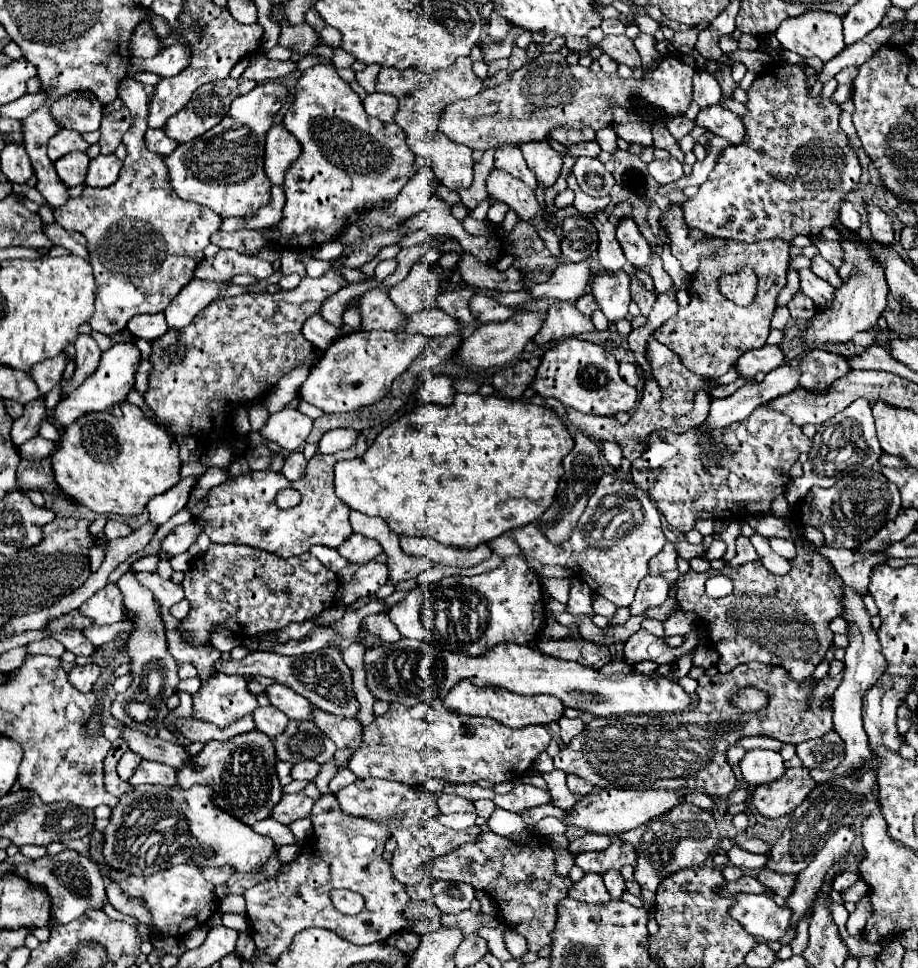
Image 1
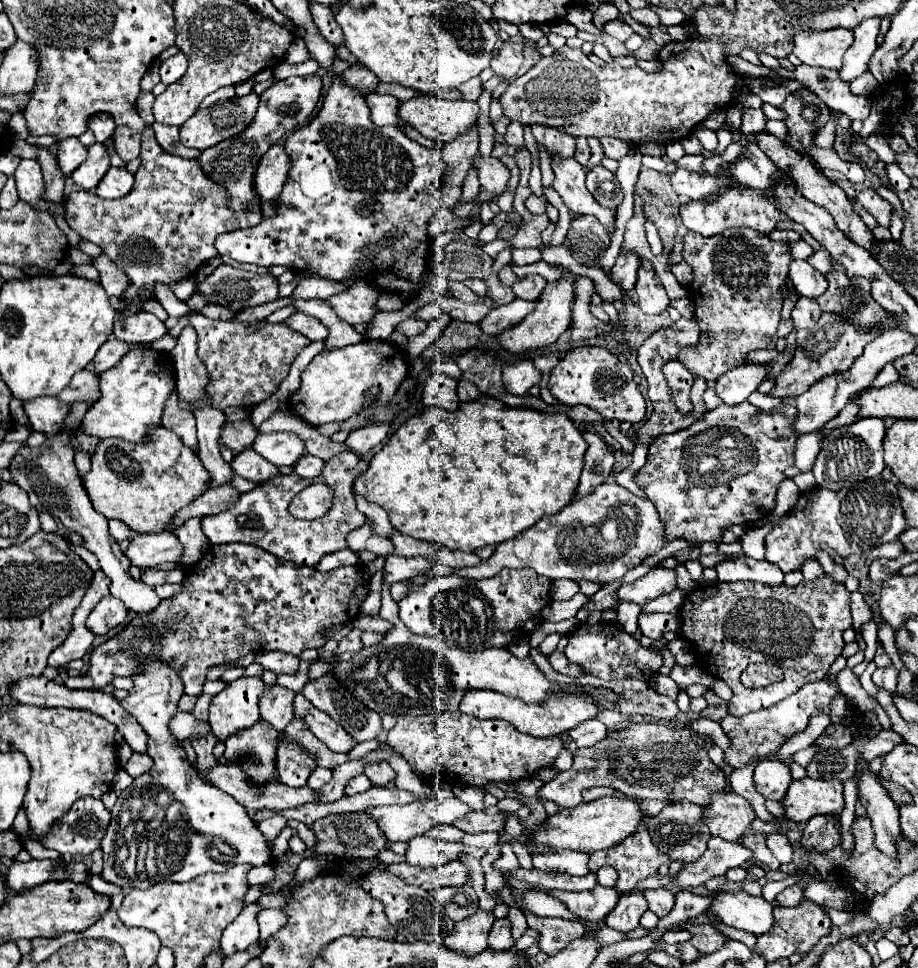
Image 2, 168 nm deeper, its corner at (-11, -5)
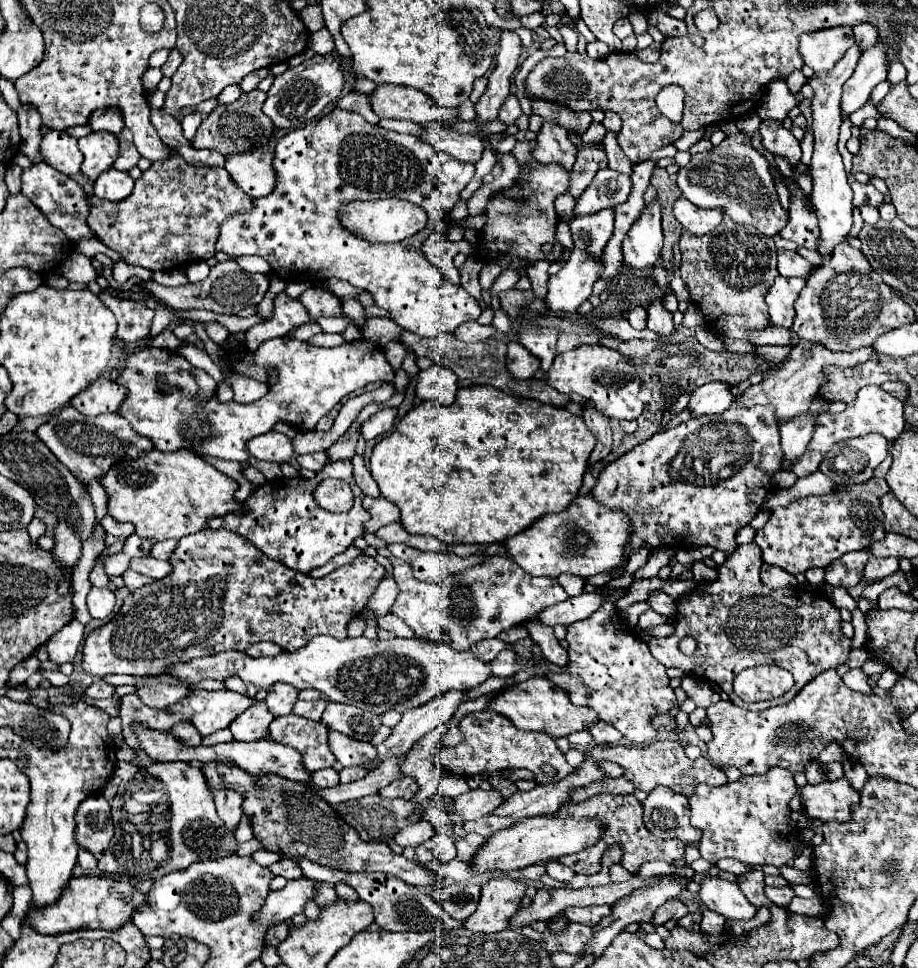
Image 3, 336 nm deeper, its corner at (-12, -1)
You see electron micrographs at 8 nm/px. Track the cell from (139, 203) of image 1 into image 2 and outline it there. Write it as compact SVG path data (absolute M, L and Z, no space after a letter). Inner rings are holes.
M147 124L143 130L143 140L141 140L141 154L139 154L141 166L135 172L135 186L131 192L123 198L117 200L103 200L95 196L93 192L73 192L67 198L67 208L65 208L65 220L71 230L75 230L81 238L97 244L103 254L107 254L125 274L129 274L131 286L129 286L129 296L121 296L121 302L125 304L123 310L119 310L121 316L131 316L133 312L143 312L143 302L147 300L157 300L155 296L155 284L163 282L165 286L171 286L175 282L181 282L185 278L191 278L205 260L211 260L217 256L217 250L213 246L215 238L225 232L233 232L237 228L249 228L257 226L261 222L261 208L253 208L251 212L237 214L225 206L225 192L221 186L213 184L207 180L207 176L201 172L197 160L185 160L177 158L173 154L161 152L161 146L157 144L153 136L153 126ZM141 288L149 288L149 296L141 298Z

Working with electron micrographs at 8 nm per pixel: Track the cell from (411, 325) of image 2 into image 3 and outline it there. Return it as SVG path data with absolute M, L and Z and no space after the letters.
M366 318L362 326L362 338L370 340L372 344L384 346L390 340L400 340L400 330L402 328L390 318Z

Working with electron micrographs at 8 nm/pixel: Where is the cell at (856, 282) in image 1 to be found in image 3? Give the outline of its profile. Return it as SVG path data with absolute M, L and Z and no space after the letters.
M800 340L790 356L782 362L780 368L770 368L764 374L764 380L756 386L750 386L746 392L742 392L734 404L742 406L742 408L752 408L752 406L774 406L776 408L776 416L778 422L786 422L794 416L800 416L802 412L806 412L810 408L810 402L814 400L814 396L818 394L818 388L822 382L826 382L822 368L832 364L832 366L856 366L864 360L868 360L872 354L870 348L862 348L856 352L830 352L824 346L818 344L808 344L808 340Z

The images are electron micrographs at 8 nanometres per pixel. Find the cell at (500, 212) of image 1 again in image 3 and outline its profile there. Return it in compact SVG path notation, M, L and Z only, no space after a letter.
M562 194L562 196L556 198L556 212L558 212L560 216L564 216L566 222L568 222L570 218L574 218L574 202L576 202L576 200L574 200L570 194Z

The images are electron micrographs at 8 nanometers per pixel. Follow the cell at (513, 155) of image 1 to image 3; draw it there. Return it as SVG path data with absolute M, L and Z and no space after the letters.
M510 94L510 96L506 98L506 102L502 104L502 108L500 108L500 120L510 126L510 124L516 122L516 118L518 118L520 114L522 114L520 102L518 102L518 98L516 98L514 94Z

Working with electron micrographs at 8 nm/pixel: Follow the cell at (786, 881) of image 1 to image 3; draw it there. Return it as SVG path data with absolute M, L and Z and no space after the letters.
M766 886L764 888L764 894L768 896L768 900L772 900L776 906L788 906L790 900L794 898L794 890L788 886L788 888L770 888Z

